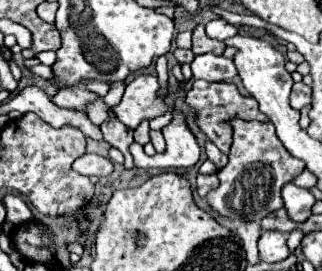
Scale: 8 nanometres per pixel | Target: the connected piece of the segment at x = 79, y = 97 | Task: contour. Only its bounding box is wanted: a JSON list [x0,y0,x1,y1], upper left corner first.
[52,89,98,111]

